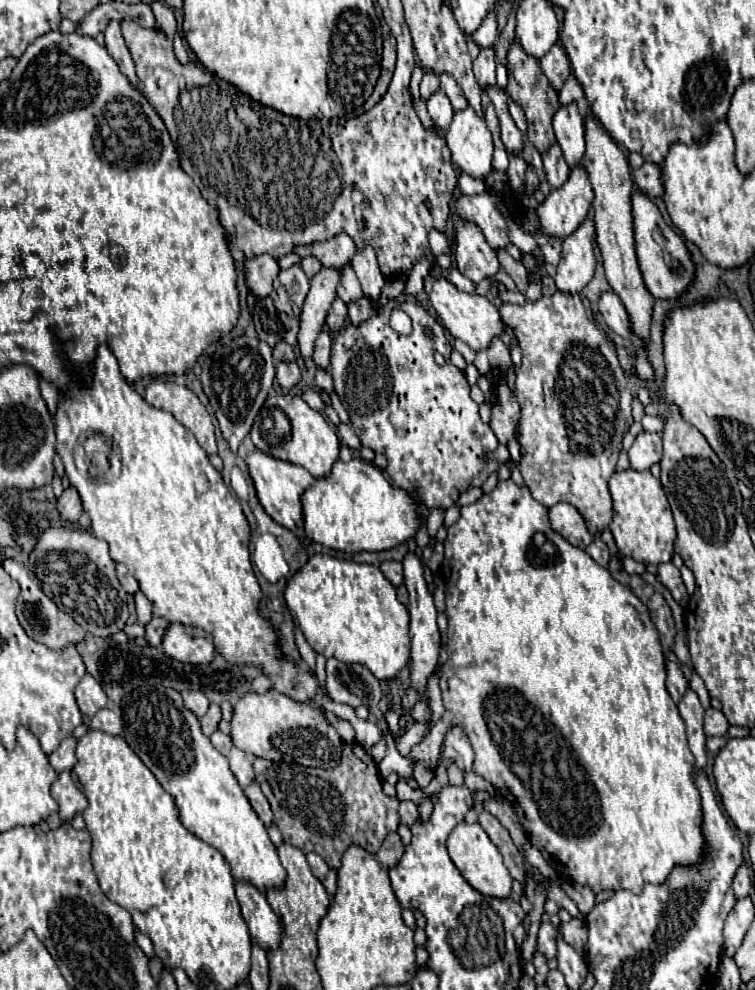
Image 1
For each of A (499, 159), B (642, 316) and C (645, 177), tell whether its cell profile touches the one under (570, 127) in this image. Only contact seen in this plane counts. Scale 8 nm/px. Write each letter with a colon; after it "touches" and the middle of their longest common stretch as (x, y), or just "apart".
A: apart
B: touches (584, 138)
C: apart

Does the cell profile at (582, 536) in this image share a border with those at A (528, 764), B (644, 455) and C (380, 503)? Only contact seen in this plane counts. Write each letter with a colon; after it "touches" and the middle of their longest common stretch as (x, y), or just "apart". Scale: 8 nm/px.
A: touches (560, 533)
B: apart
C: apart

